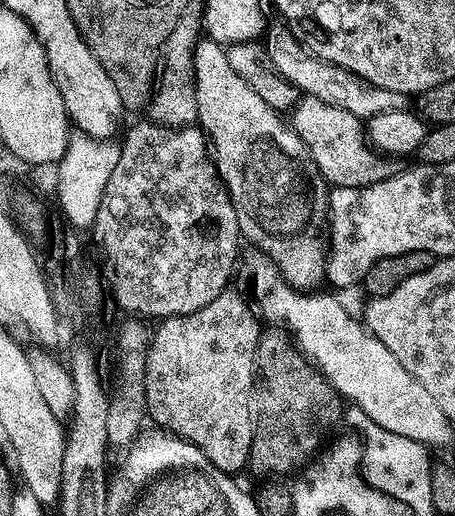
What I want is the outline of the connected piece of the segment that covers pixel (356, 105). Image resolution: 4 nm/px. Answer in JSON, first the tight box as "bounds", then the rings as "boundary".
{"bounds":[263,20,410,120],"boundary":[[[283,20],[276,21],[268,23],[263,36],[263,43],[274,69],[289,83],[298,87],[304,95],[317,97],[319,100],[331,104],[331,106],[343,108],[343,110],[351,112],[355,117],[362,120],[368,120],[375,115],[387,112],[410,109],[410,95],[390,91],[387,87],[377,88],[355,73],[347,71],[347,69],[308,54],[305,46],[302,45],[296,34],[288,28],[286,22]]]}

